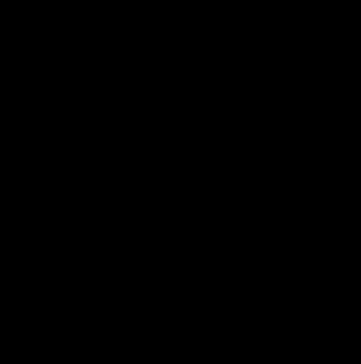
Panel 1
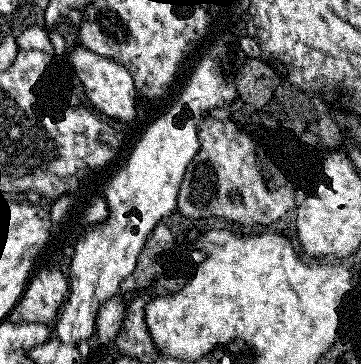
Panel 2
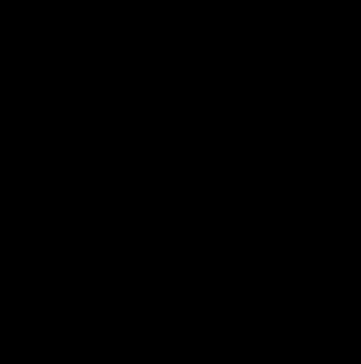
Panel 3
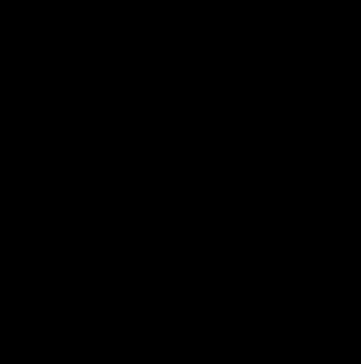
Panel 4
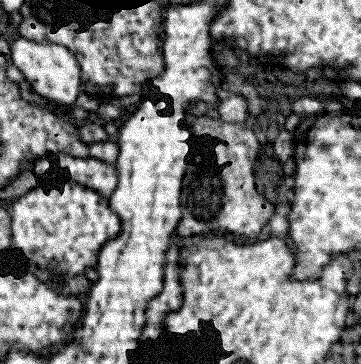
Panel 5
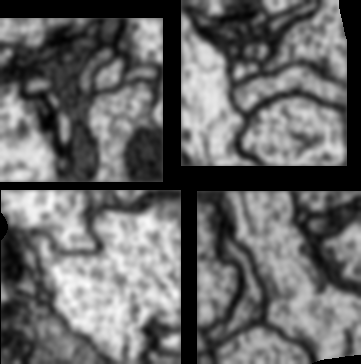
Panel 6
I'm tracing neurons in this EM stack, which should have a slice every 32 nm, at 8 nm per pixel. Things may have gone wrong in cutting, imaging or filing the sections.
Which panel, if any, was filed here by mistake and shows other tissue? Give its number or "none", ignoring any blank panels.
none

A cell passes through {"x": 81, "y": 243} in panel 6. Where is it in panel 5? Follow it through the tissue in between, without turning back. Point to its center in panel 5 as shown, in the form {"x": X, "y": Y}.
{"x": 345, "y": 188}

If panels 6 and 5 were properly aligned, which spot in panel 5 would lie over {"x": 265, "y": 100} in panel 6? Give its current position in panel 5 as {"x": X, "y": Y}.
{"x": 87, "y": 182}

